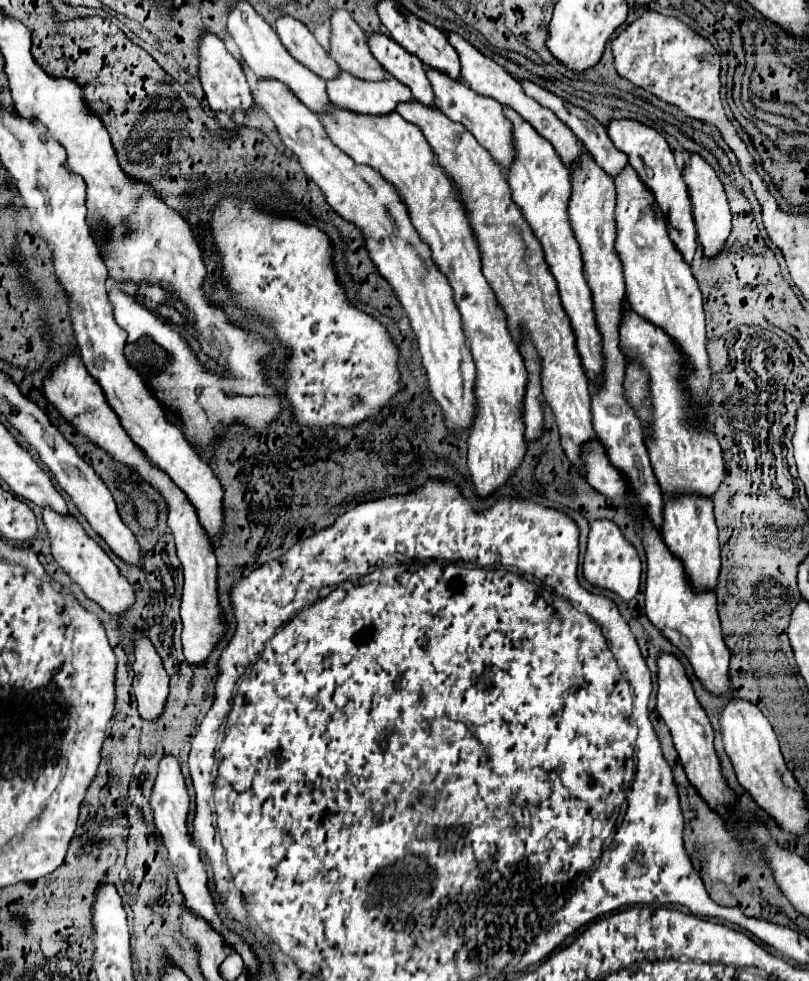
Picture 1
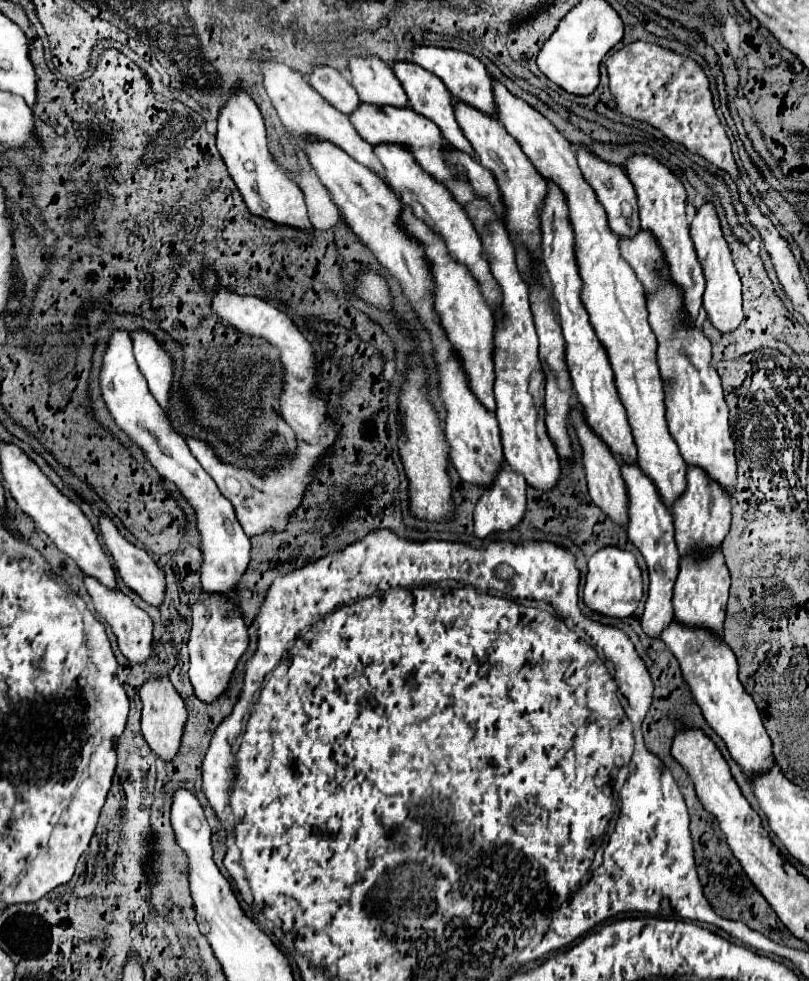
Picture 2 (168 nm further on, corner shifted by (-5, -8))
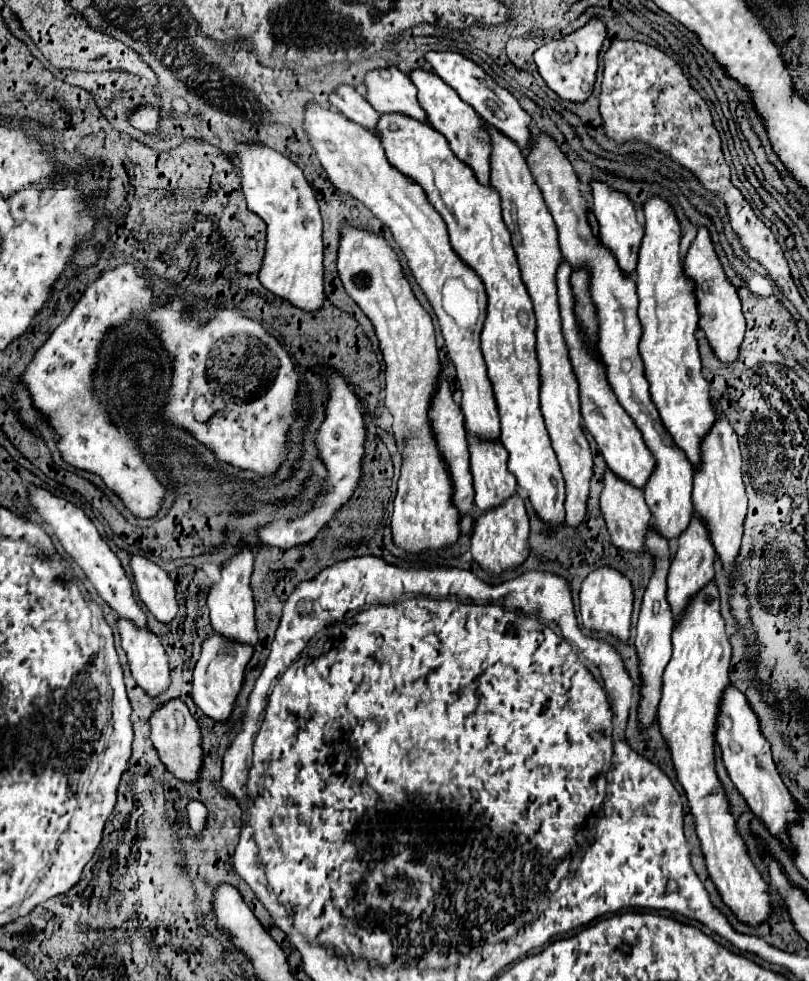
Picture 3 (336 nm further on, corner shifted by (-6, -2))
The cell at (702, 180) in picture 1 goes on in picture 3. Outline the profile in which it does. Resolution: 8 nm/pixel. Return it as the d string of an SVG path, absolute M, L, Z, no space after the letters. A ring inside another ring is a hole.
M706 226L698 228L698 234L688 248L684 270L696 282L696 298L698 298L698 314L700 314L700 328L706 332L706 338L722 362L732 362L738 356L738 346L744 338L744 316L742 316L742 302L738 290L728 282L726 272L720 264L718 254L714 252L714 244Z

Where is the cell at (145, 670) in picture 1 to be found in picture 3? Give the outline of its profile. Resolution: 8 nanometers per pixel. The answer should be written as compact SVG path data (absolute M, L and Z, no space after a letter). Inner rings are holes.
M172 698L154 710L154 716L150 716L150 738L168 772L184 782L194 782L198 778L198 770L202 766L200 728L180 698Z

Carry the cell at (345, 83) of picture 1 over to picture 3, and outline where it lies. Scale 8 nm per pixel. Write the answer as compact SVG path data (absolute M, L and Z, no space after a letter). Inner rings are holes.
M398 112L396 114L380 114L376 132L382 140L382 148L390 160L390 164L394 164L394 168L398 168L404 176L408 176L410 180L414 180L416 184L420 184L424 188L430 204L442 214L442 218L448 226L450 242L452 242L456 254L480 276L480 280L486 286L488 318L486 318L484 330L482 330L482 354L488 364L488 378L494 386L494 398L496 398L498 412L500 412L500 422L502 422L500 440L510 454L508 470L516 476L518 486L528 490L530 502L532 502L534 510L538 512L538 516L542 520L550 522L552 526L560 524L560 522L564 522L564 478L562 478L556 454L550 446L550 438L544 428L542 414L540 414L540 402L538 402L540 364L538 364L538 356L536 356L536 320L534 320L530 296L526 292L526 286L520 280L520 268L518 268L516 254L514 254L514 248L510 242L510 232L502 220L500 196L494 188L482 186L476 180L472 168L462 164L454 156L454 152L450 152L448 140L442 136L442 132L430 128L428 122L420 122L410 116L402 116Z

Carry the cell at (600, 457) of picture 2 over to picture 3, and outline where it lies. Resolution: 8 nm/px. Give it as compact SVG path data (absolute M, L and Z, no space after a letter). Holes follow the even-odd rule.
M610 468L604 470L604 480L602 480L602 494L600 494L600 510L604 514L612 544L630 550L630 552L644 552L644 534L648 528L648 522L652 518L646 502L644 502L644 492L642 488L634 488L632 484L626 484L626 480L618 480Z

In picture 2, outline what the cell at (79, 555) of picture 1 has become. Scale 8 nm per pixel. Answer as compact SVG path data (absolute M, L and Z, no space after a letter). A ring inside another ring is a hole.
M85 578L85 586L93 598L95 610L105 618L105 622L111 626L113 634L117 636L117 644L119 644L119 650L123 652L123 656L133 664L147 664L151 654L153 654L153 650L151 650L153 624L151 624L151 618L147 616L147 612L137 608L133 604L133 600L129 596L125 596L121 590L105 590L93 578Z

